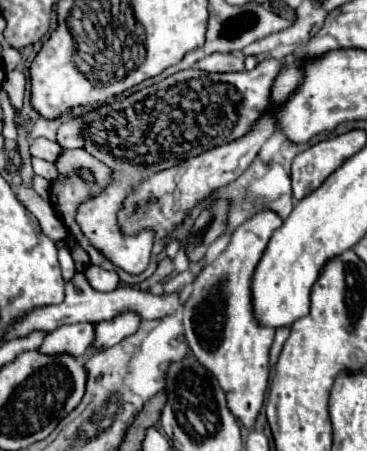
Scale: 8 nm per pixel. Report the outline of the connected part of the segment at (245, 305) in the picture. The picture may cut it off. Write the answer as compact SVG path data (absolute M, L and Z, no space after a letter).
M264 210L244 222L230 240L230 246L204 270L192 284L192 294L182 306L182 324L186 342L196 360L218 380L226 392L226 404L234 418L252 428L264 404L270 371L269 352L274 328L262 328L254 322L250 282L272 232L282 226L278 214Z

